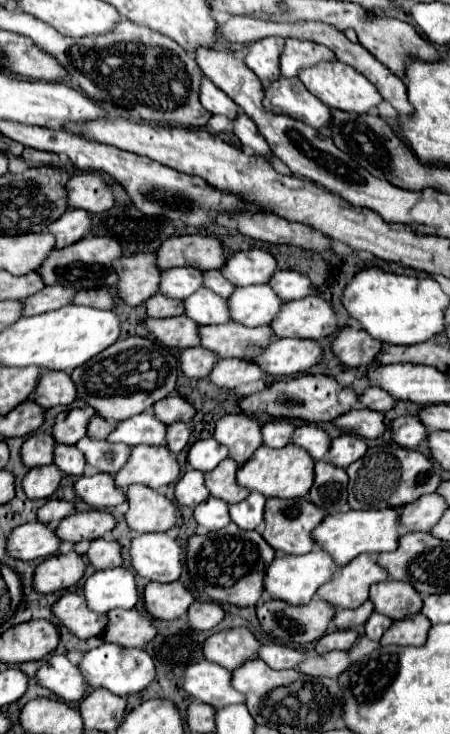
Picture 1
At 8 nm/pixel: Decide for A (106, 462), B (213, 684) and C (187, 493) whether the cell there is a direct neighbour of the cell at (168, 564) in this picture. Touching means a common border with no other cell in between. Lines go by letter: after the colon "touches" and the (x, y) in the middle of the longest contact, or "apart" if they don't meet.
A: apart
B: apart
C: apart

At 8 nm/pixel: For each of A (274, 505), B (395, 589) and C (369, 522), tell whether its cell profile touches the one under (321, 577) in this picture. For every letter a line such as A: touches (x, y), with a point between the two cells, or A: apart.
A: touches (298, 554)
B: apart
C: touches (329, 554)

